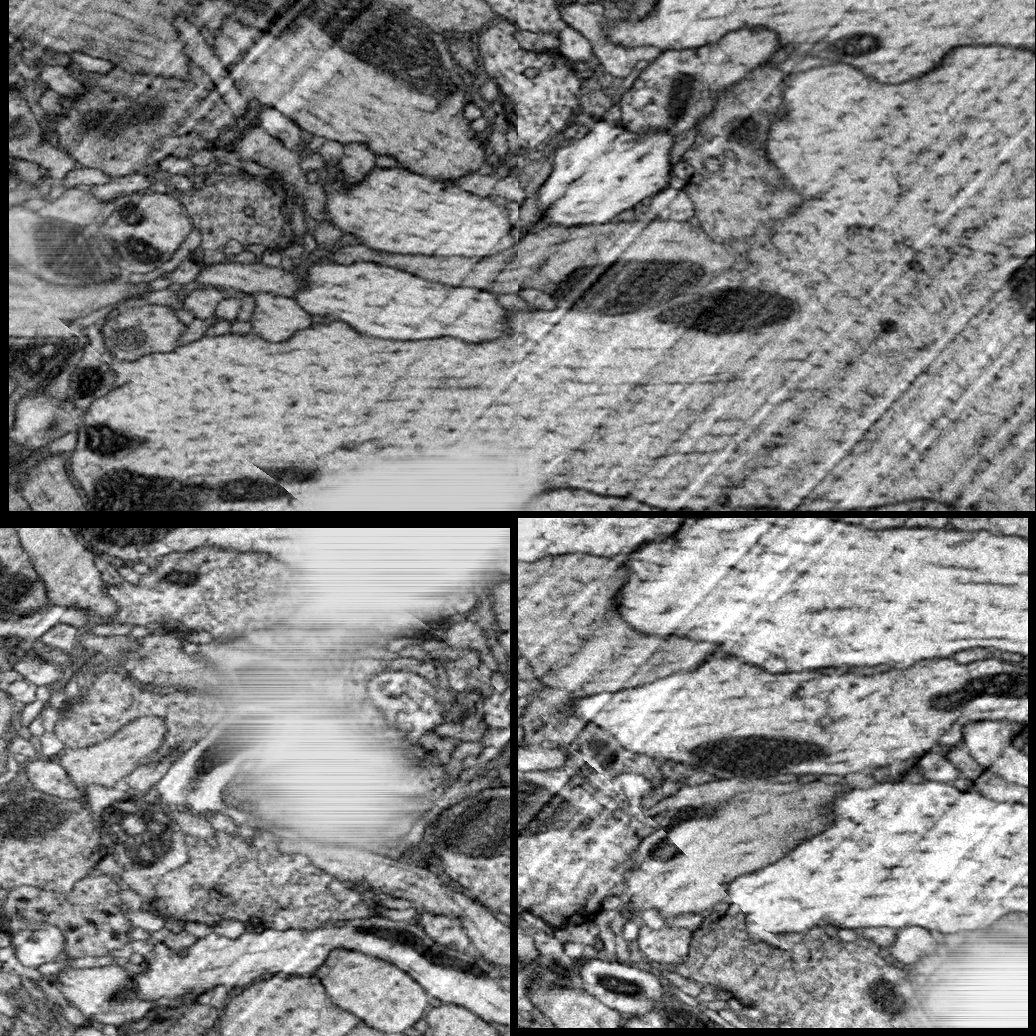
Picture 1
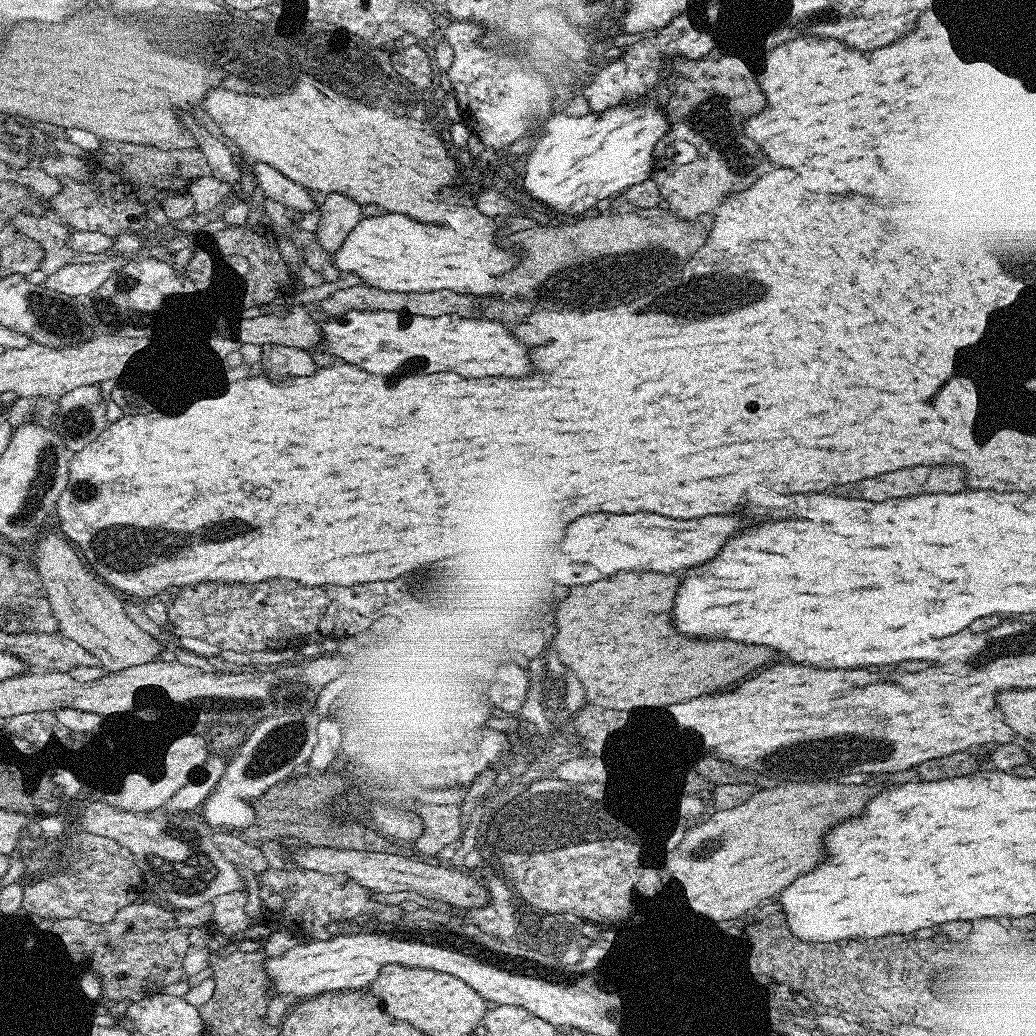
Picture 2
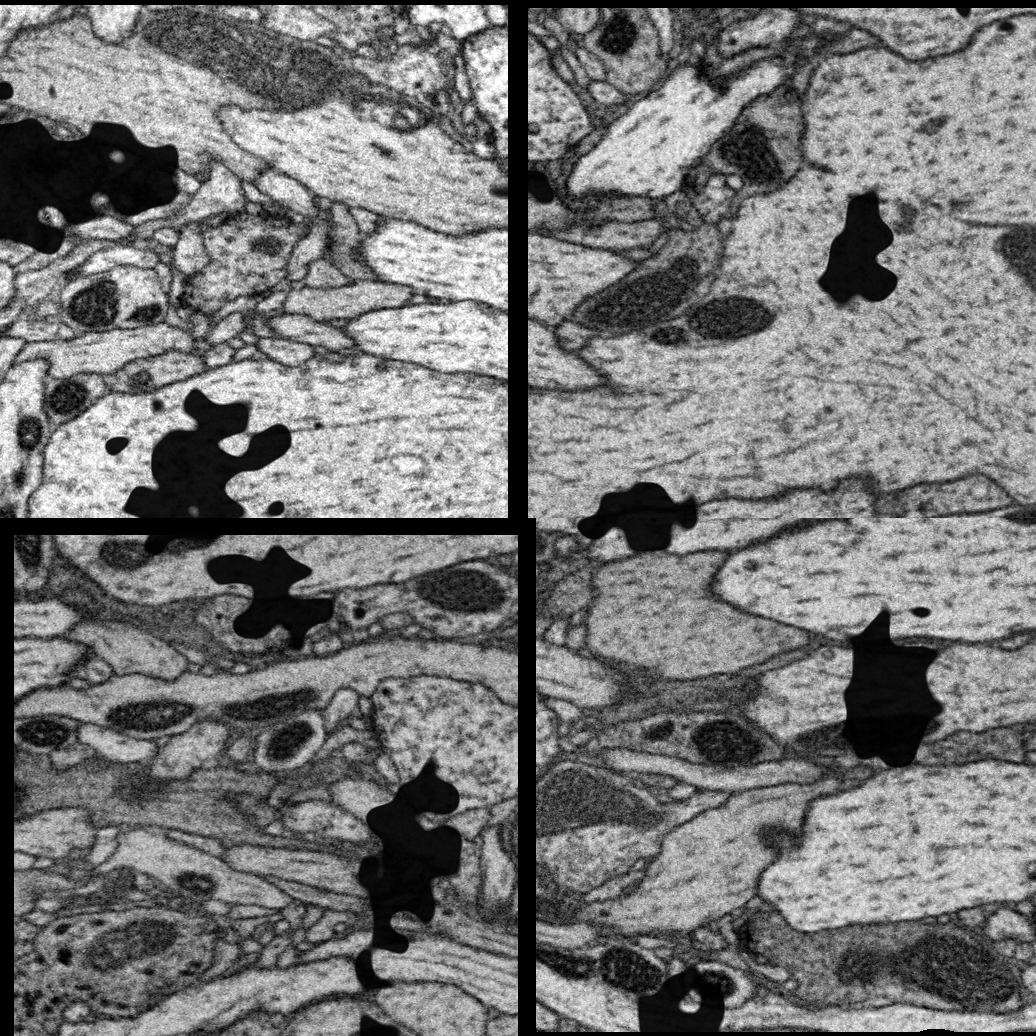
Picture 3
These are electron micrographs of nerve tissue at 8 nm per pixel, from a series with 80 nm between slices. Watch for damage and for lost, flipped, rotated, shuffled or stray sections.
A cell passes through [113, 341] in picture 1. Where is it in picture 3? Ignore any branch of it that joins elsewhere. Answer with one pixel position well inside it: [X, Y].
[142, 375]

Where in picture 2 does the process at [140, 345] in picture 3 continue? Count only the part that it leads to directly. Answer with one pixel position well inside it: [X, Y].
[35, 371]

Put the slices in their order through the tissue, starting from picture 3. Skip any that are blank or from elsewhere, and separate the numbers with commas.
3, 2, 1

